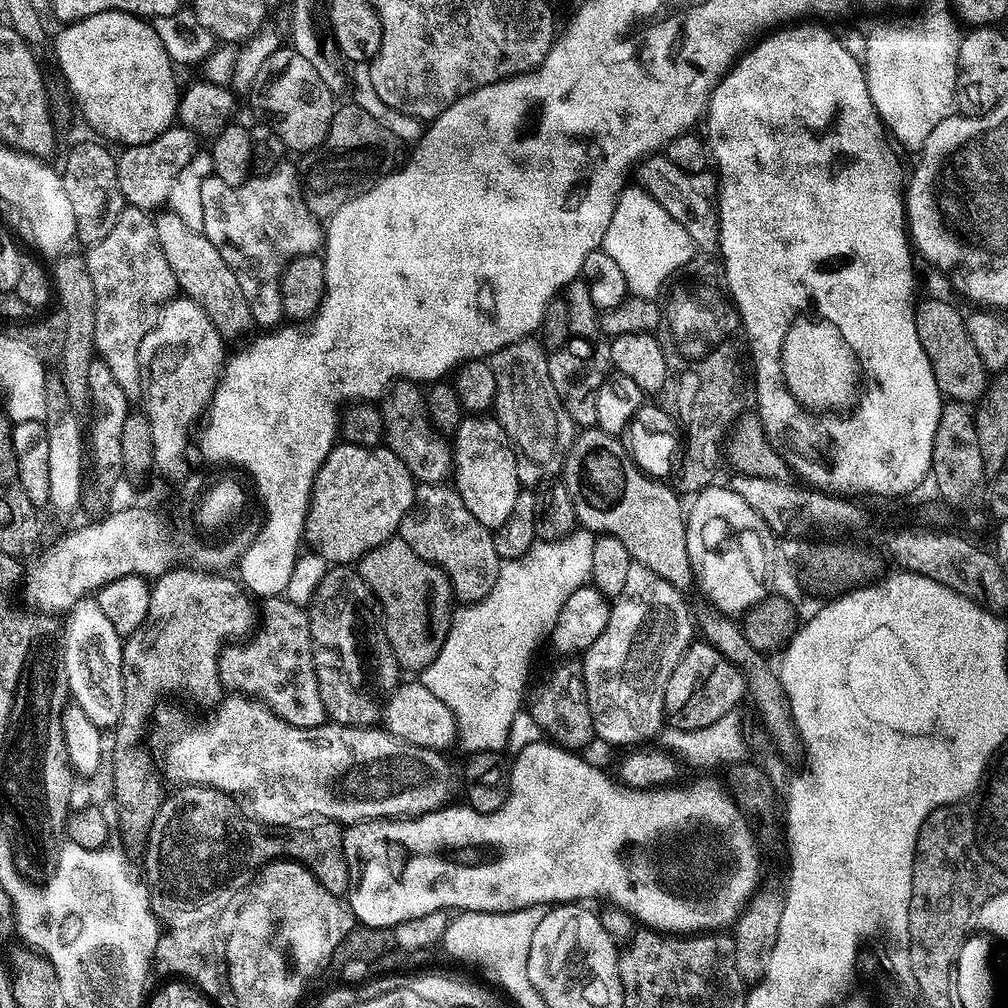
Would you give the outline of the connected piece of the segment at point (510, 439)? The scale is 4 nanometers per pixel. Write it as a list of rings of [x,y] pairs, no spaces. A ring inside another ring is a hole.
[[[536,338],[519,340],[502,350],[493,352],[490,363],[494,370],[494,383],[498,385],[494,418],[502,426],[505,441],[512,447],[516,457],[516,476],[520,479],[521,485],[540,486],[559,477],[564,467],[565,453],[563,451],[556,452],[556,446],[563,442],[564,431],[570,428],[570,421],[554,390],[554,382],[550,382],[548,352],[543,343]]]

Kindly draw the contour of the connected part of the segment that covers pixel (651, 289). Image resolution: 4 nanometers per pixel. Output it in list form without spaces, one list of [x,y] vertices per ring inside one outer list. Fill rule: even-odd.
[[[638,186],[625,187],[617,196],[610,226],[606,226],[602,249],[614,258],[622,270],[629,293],[647,300],[656,300],[663,293],[664,285],[698,252],[690,234],[686,234],[686,230],[682,230],[682,226],[674,222],[674,218],[670,218],[670,214],[666,214],[658,202],[654,202],[654,198],[650,198]]]

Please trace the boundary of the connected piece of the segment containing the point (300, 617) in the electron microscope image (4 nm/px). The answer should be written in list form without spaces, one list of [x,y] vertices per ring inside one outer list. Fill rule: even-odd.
[[[283,595],[267,597],[263,604],[262,627],[255,636],[221,652],[218,662],[220,683],[233,693],[264,701],[273,712],[290,722],[290,726],[322,726],[328,720],[328,711],[318,694],[318,674],[315,673],[311,622],[307,611]]]

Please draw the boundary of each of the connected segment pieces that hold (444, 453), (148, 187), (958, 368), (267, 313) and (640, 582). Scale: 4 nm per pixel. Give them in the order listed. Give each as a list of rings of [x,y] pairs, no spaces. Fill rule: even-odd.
[[[398,380],[384,393],[379,405],[384,419],[384,444],[410,470],[413,480],[420,484],[442,484],[453,475],[452,446],[432,425],[433,413],[424,401],[426,392],[419,383]]]
[[[173,126],[150,142],[125,147],[121,151],[124,153],[119,153],[116,161],[118,186],[122,186],[125,201],[131,207],[145,210],[153,210],[152,208],[156,207],[159,209],[167,205],[170,186],[174,186],[174,178],[182,174],[186,162],[190,162],[190,158],[194,158],[197,154],[196,136],[197,133],[193,129]]]
[[[924,300],[916,304],[916,329],[918,342],[922,342],[922,350],[926,350],[926,358],[930,358],[930,366],[934,370],[934,382],[938,382],[941,397],[957,400],[957,405],[970,406],[983,400],[988,391],[990,374],[982,366],[982,358],[978,358],[978,350],[974,350],[974,342],[970,342],[970,334],[966,330],[965,313],[959,312],[952,304],[944,300]]]
[[[281,166],[265,176],[253,175],[238,186],[230,186],[217,176],[208,176],[206,182],[202,182],[202,226],[204,236],[212,243],[214,250],[218,250],[226,266],[234,270],[234,278],[238,278],[238,286],[242,286],[242,298],[246,298],[253,321],[257,325],[279,325],[284,316],[278,279],[281,268],[293,256],[313,255],[322,244],[321,223],[312,216],[301,199],[297,173]]]
[[[632,562],[626,574],[626,583],[622,585],[622,594],[611,601],[610,618],[606,622],[606,630],[594,638],[582,656],[584,673],[584,693],[592,715],[592,731],[608,744],[628,744],[624,746],[640,746],[651,738],[659,737],[666,724],[664,714],[664,691],[666,682],[670,682],[670,674],[674,674],[674,666],[682,658],[682,654],[694,640],[694,621],[689,601],[684,601],[685,593],[681,589],[670,586],[654,570]]]

